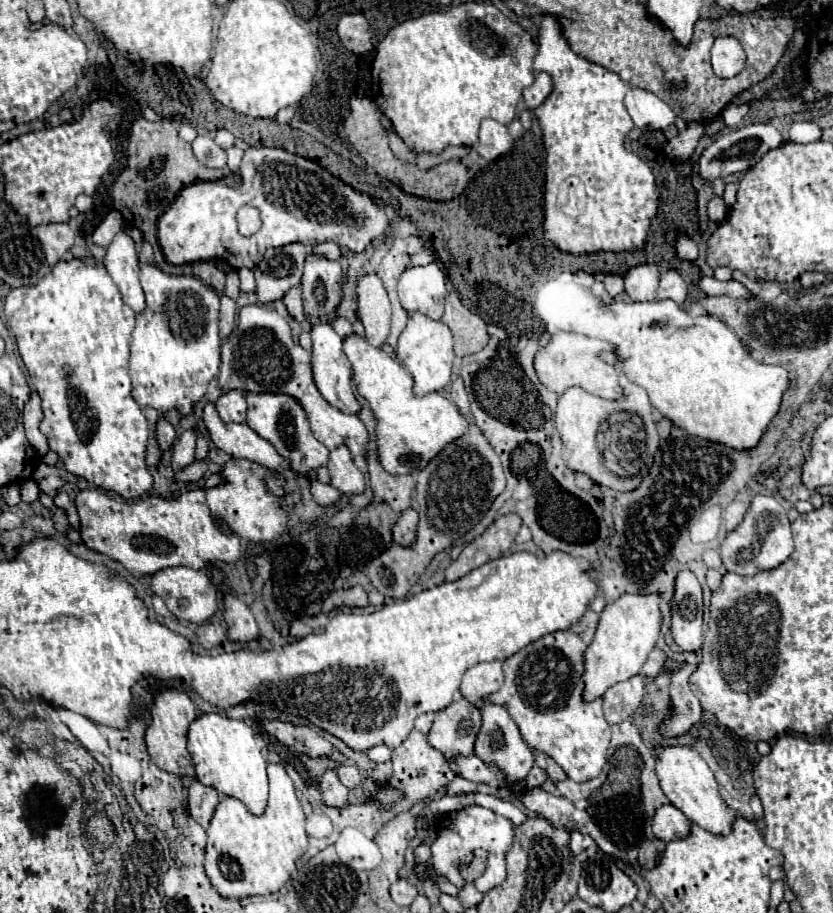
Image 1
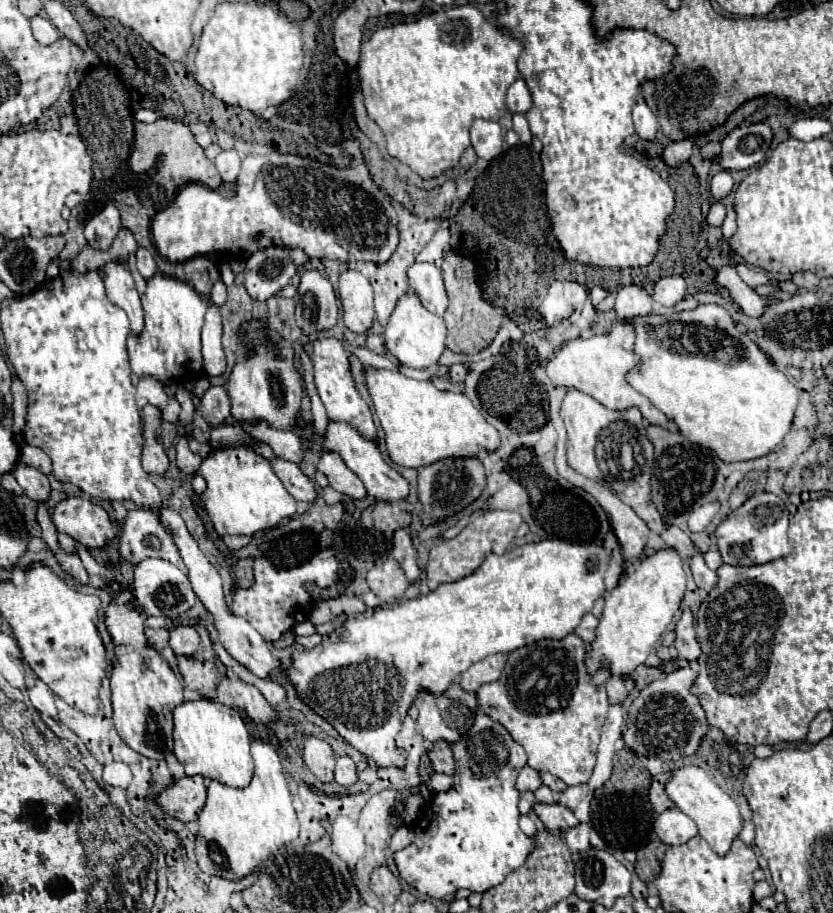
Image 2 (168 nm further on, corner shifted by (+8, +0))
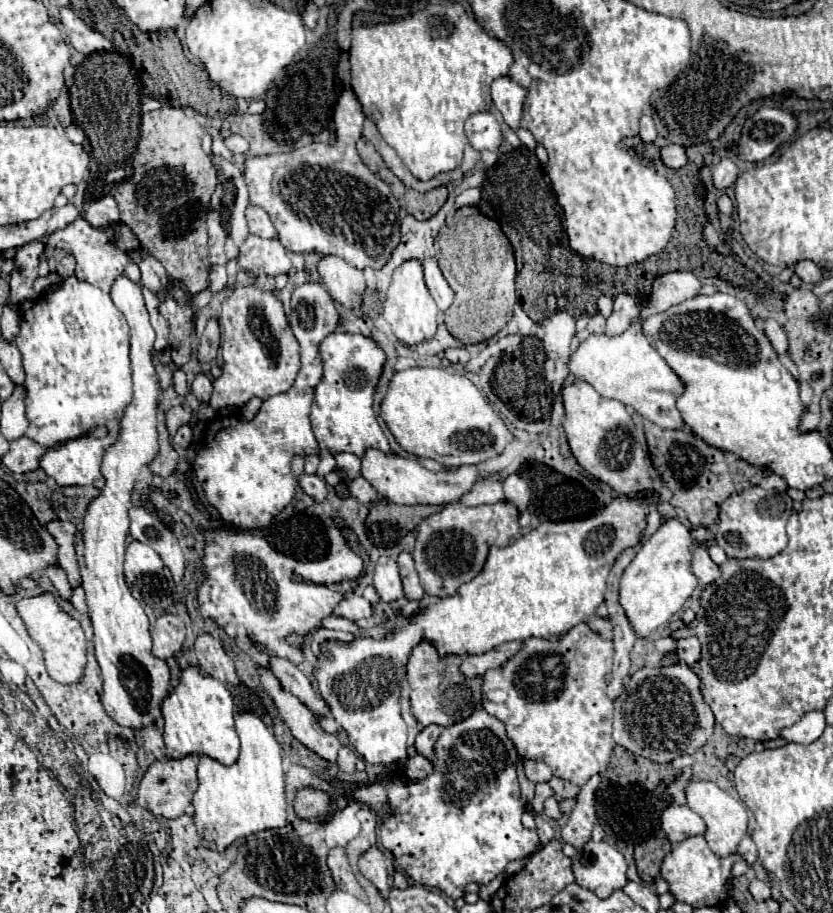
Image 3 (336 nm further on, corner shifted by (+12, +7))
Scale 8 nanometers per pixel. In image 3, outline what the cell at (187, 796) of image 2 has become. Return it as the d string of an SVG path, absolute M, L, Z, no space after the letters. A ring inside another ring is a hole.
M184 756L184 758L162 758L156 760L144 774L138 792L138 804L162 818L178 818L186 812L186 806L192 802L192 796L198 788L196 780L196 766L198 756Z

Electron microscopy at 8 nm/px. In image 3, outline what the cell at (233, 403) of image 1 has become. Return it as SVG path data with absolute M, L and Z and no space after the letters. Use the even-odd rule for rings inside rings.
M196 374L190 392L200 400L200 402L208 402L212 396L212 380L206 374Z

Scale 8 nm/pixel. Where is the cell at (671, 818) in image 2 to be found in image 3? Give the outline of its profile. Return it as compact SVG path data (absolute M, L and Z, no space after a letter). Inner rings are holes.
M670 804L662 814L662 830L668 834L670 842L682 842L690 836L704 834L704 820L692 812L688 806Z

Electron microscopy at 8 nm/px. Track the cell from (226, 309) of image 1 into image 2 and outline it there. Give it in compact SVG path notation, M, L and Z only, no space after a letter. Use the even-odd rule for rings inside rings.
M210 305L201 333L202 357L208 376L221 376L227 361L222 349L222 315L218 305Z

